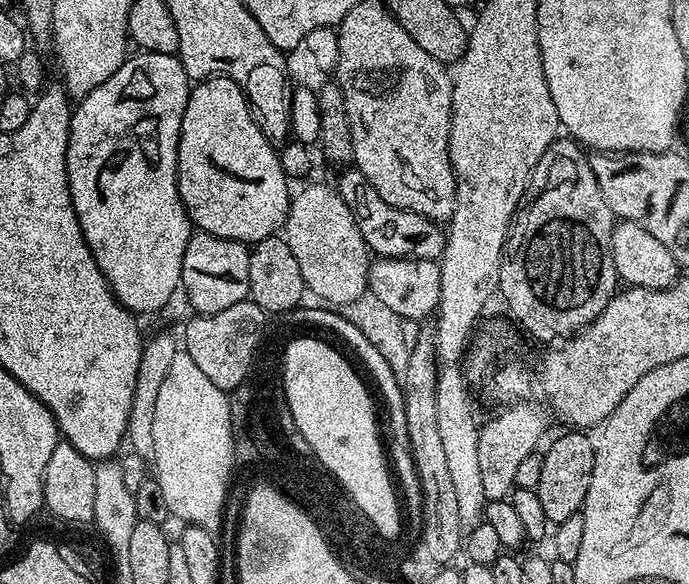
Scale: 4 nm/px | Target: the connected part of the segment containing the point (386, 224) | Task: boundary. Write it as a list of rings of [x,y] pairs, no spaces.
[[[348,166],[341,172],[344,173],[340,176],[340,184],[338,183],[339,194],[346,202],[346,206],[352,208],[352,213],[354,214],[356,225],[358,226],[358,234],[362,234],[369,253],[386,260],[439,261],[440,257],[444,255],[446,232],[437,221],[426,218],[422,214],[414,214],[410,210],[402,210],[401,208],[395,208],[386,202],[382,202],[378,190],[374,190],[374,186],[368,184],[368,180],[362,175],[359,168]]]

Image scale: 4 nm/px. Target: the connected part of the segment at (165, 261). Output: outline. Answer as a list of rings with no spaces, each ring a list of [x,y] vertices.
[[[141,50],[136,56],[129,56],[125,59],[122,66],[118,66],[118,70],[114,70],[114,74],[110,74],[110,78],[106,78],[106,82],[102,82],[94,90],[90,90],[90,94],[86,94],[72,109],[72,117],[70,118],[70,138],[68,139],[68,149],[66,150],[66,170],[68,171],[68,185],[70,186],[70,198],[74,210],[78,214],[78,222],[82,226],[82,234],[86,238],[86,242],[90,246],[93,258],[98,262],[98,266],[102,270],[102,274],[106,278],[106,282],[112,288],[112,293],[117,300],[133,314],[141,314],[140,312],[156,312],[159,308],[164,308],[172,300],[172,295],[178,292],[181,287],[180,275],[182,274],[182,258],[186,254],[186,246],[190,242],[194,231],[194,225],[188,219],[188,212],[184,209],[182,198],[178,194],[178,178],[176,177],[176,167],[178,166],[178,142],[180,141],[180,131],[182,130],[182,114],[186,110],[186,102],[188,101],[188,93],[190,91],[190,81],[186,70],[182,66],[179,55],[171,56],[170,54],[154,54],[153,52],[145,52]]]

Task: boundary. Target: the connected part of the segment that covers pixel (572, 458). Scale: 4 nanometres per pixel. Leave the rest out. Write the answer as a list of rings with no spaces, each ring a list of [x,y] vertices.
[[[564,430],[548,449],[543,449],[542,474],[535,489],[549,525],[566,522],[566,518],[577,515],[583,509],[586,490],[590,490],[590,474],[594,474],[595,449],[593,437],[584,430]]]

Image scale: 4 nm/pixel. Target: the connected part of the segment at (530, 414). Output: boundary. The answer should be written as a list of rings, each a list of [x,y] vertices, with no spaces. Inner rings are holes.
[[[520,400],[517,404],[512,404],[509,408],[504,408],[501,412],[496,412],[488,421],[479,425],[478,434],[478,467],[482,473],[482,490],[485,501],[507,500],[512,495],[513,488],[516,487],[514,474],[521,461],[531,452],[537,451],[538,443],[544,436],[544,412],[536,404],[531,404],[528,400]]]

